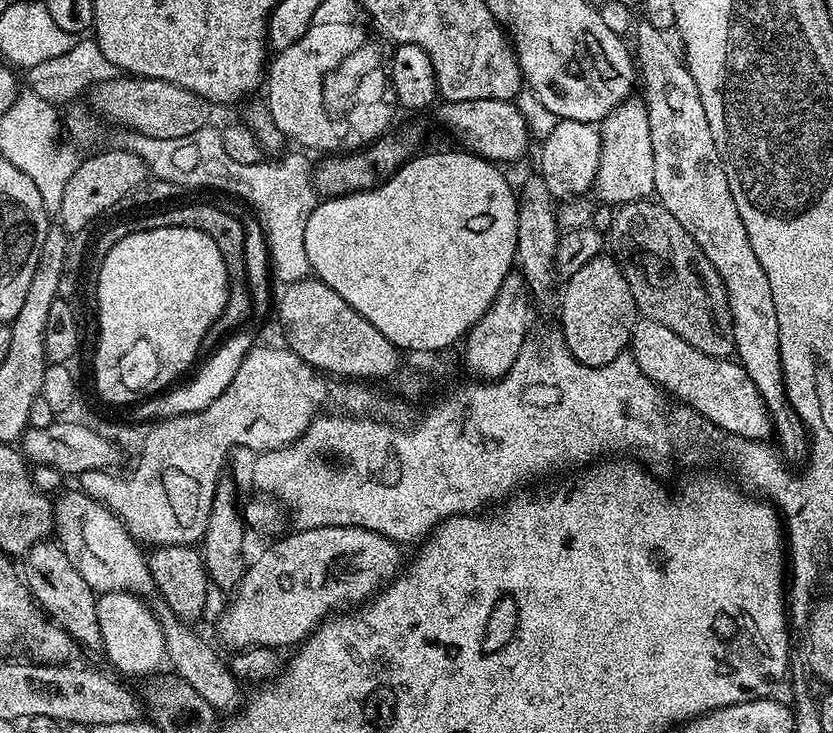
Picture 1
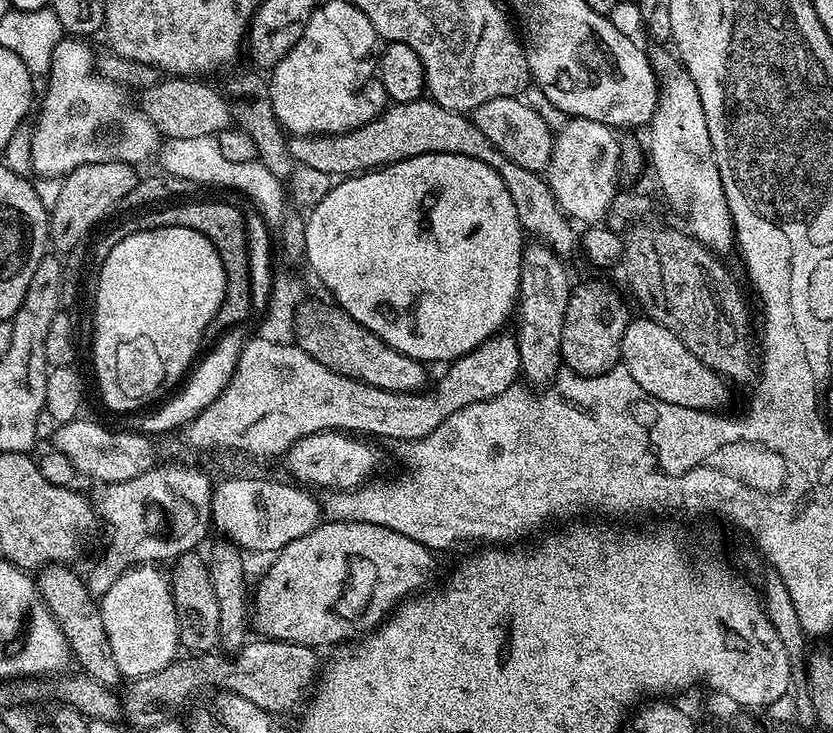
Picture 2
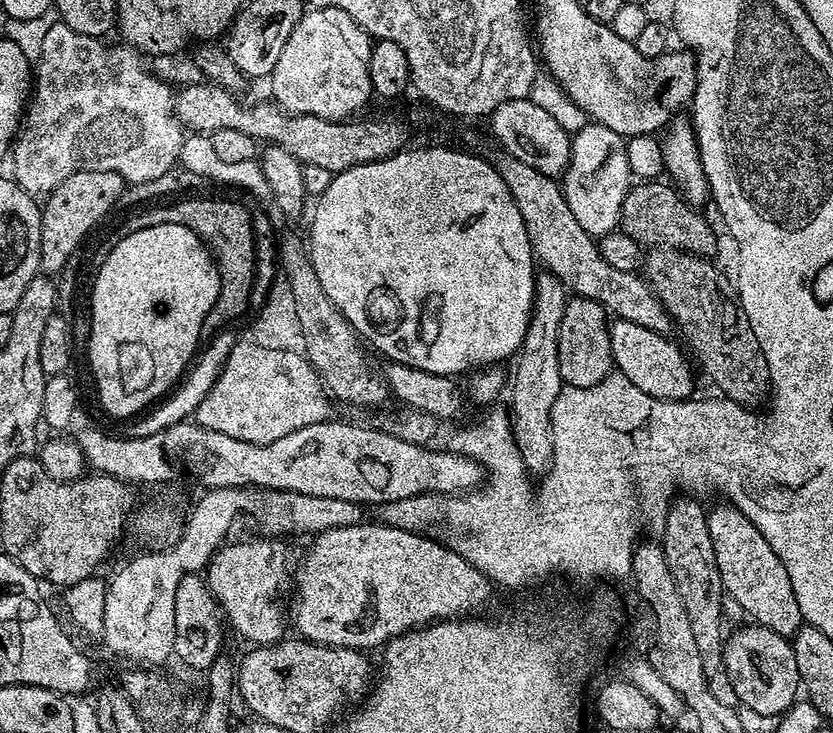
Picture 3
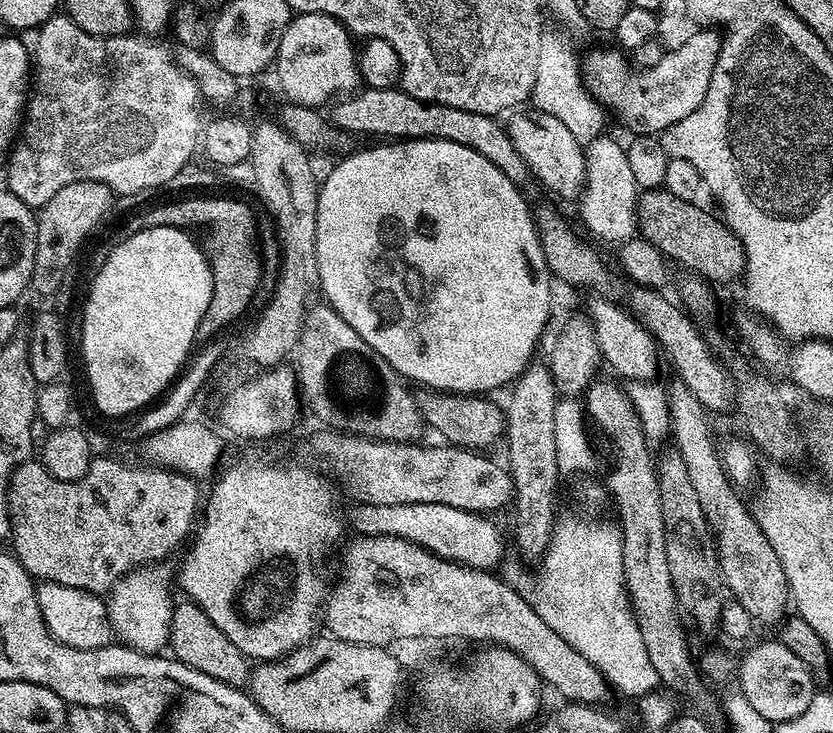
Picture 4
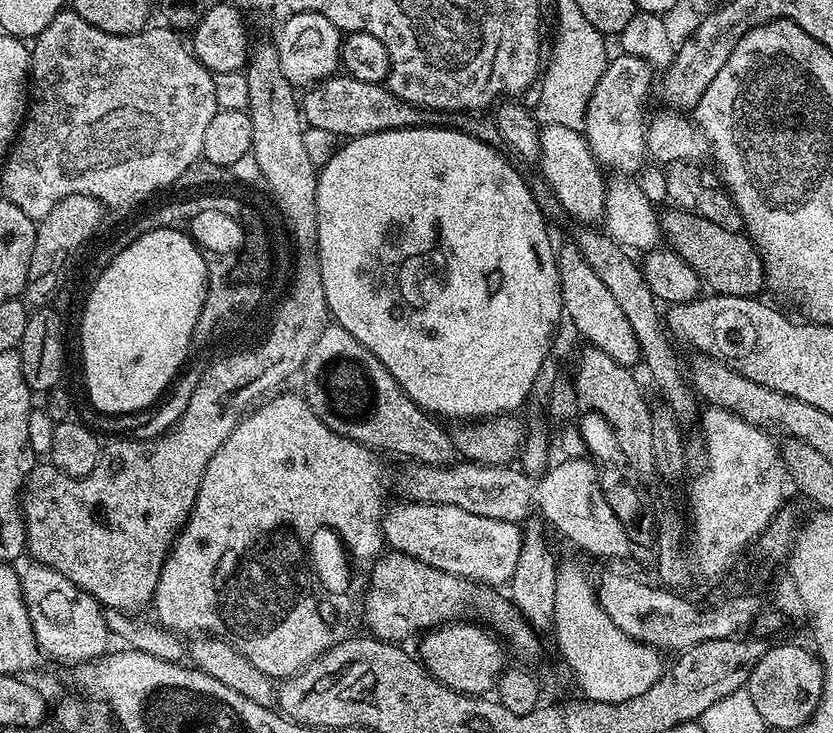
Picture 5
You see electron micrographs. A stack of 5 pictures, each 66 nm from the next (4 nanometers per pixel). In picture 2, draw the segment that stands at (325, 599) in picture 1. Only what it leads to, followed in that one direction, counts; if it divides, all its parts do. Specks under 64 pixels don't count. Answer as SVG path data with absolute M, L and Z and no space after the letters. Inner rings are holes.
M333 520L320 522L316 528L300 538L290 542L271 557L272 565L264 572L264 577L254 584L254 603L250 608L250 624L256 628L261 637L282 642L294 642L313 650L327 649L329 646L339 646L345 642L355 641L357 638L369 633L378 627L383 620L392 615L392 609L403 604L410 596L417 595L421 590L427 589L433 583L432 575L436 572L436 560L433 549L422 546L422 542L414 542L414 538L406 538L406 534L398 534L398 530L386 530L386 526L374 526L370 522L354 522L353 520Z

